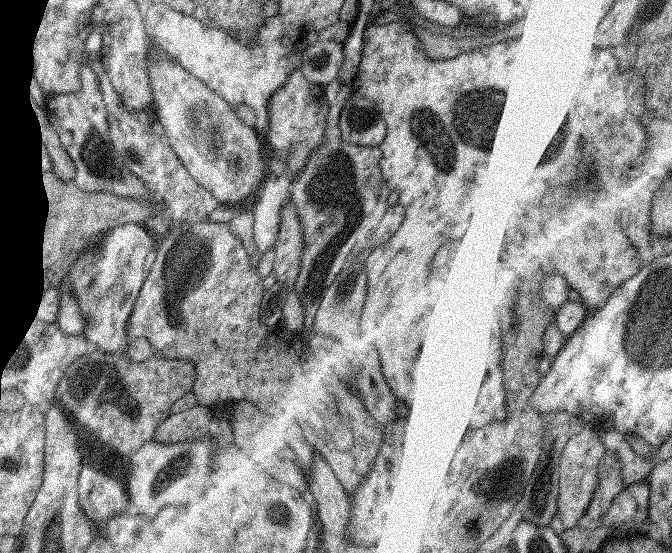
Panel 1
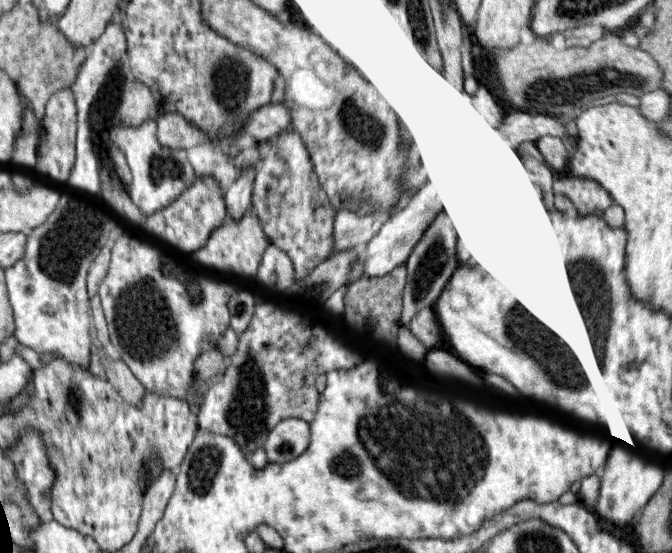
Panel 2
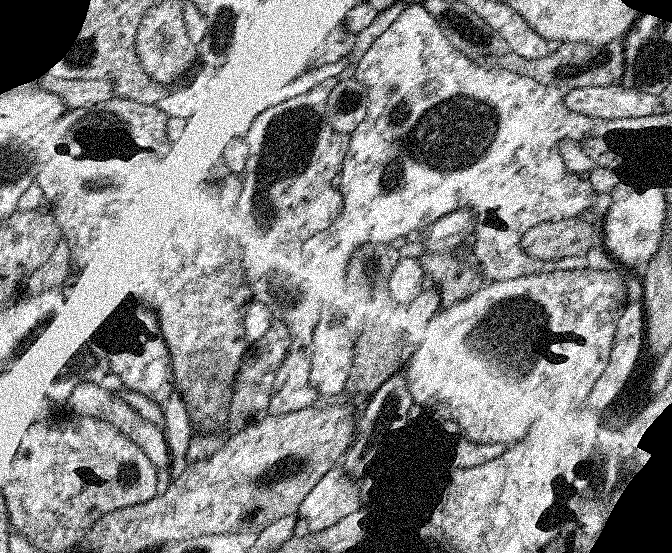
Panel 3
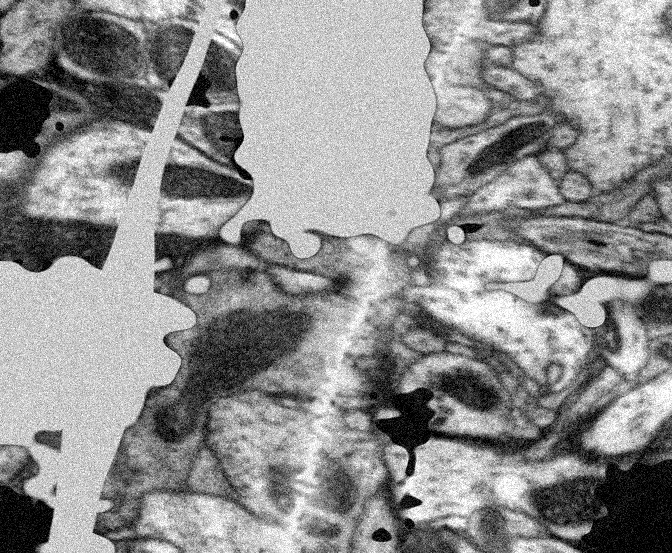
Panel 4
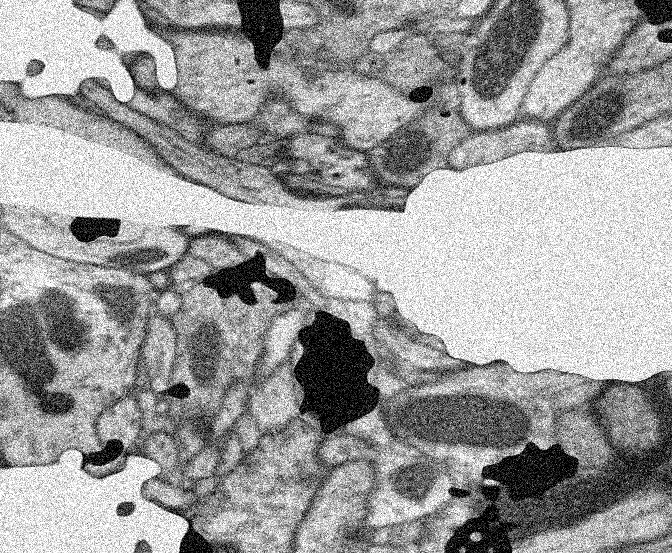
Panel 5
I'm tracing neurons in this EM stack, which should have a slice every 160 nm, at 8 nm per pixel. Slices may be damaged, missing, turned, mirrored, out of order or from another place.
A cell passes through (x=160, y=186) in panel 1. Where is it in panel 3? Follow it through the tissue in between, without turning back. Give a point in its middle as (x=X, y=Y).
(x=96, y=47)

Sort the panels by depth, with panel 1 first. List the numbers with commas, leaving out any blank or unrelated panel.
1, 3, 2, 5, 4

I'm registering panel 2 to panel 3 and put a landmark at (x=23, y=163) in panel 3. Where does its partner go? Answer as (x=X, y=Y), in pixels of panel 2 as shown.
(x=83, y=237)

